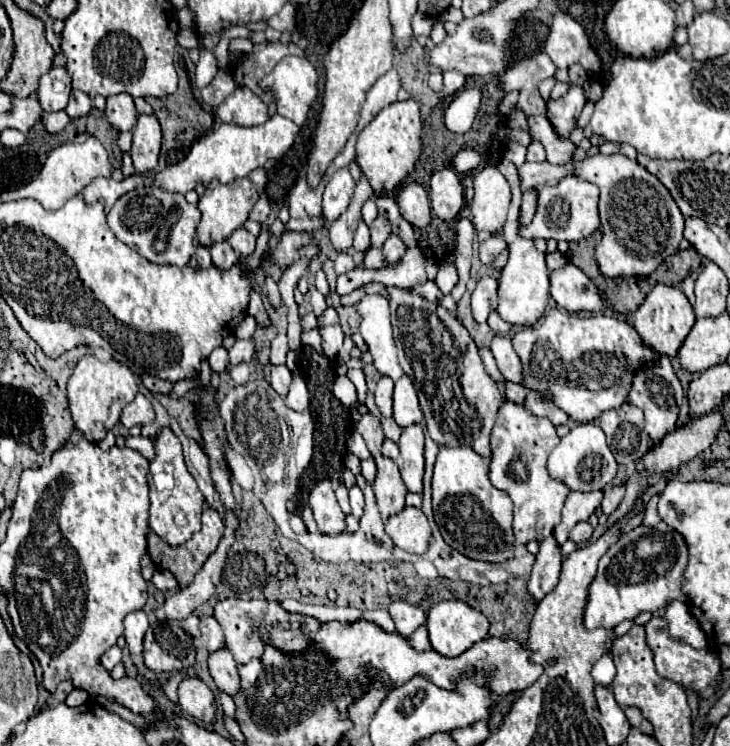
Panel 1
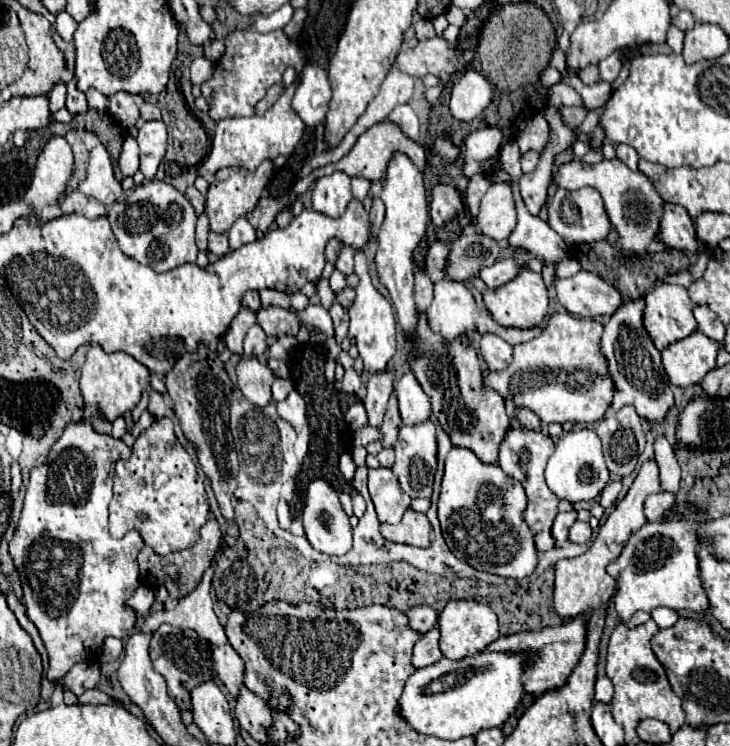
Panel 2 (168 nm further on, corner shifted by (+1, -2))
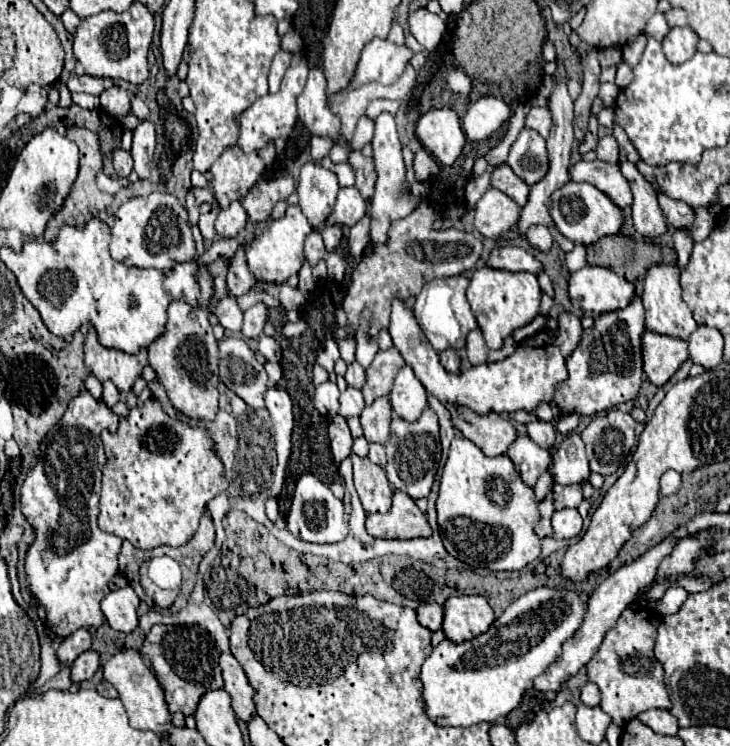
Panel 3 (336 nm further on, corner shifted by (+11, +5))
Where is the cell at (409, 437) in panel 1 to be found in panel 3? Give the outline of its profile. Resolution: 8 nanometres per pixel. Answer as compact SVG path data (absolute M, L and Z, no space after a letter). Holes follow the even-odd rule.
M426 408L416 422L406 422L406 420L394 416L390 438L384 444L384 448L388 454L388 464L384 470L386 470L386 476L392 484L392 488L406 492L414 500L426 498L430 494L434 474L438 470L438 460L440 460L438 416L430 408Z

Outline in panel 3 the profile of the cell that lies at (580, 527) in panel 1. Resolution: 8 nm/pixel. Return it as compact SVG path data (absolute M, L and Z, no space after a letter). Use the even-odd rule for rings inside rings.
M564 508L556 510L552 516L552 528L554 528L554 538L574 538L582 530L582 518L576 508Z

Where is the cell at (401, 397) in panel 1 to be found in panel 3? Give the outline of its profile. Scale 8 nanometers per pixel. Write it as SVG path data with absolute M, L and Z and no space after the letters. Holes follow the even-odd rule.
M404 366L398 372L392 394L390 394L390 404L392 404L392 410L408 422L418 420L420 412L428 406L426 390L420 384L420 380L414 376L410 366Z

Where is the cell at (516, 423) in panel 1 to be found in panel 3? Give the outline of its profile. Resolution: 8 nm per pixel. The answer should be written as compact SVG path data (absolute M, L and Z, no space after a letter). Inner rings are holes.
M518 436L510 444L506 456L514 462L518 474L522 476L522 482L526 486L534 486L536 480L548 468L548 456L550 456L550 452L540 448L530 436Z

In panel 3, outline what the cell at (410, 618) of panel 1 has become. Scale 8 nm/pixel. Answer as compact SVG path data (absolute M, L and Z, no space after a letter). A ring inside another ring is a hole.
M428 602L428 604L420 604L416 608L416 614L418 614L418 622L428 628L428 630L440 630L440 620L444 616L444 610L440 604L434 604L434 602Z

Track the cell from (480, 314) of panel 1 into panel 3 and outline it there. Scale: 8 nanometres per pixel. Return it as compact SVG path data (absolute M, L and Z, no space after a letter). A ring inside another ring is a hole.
M498 246L490 252L486 260L488 268L496 270L514 270L514 272L532 272L538 274L542 270L542 264L526 250L516 246Z

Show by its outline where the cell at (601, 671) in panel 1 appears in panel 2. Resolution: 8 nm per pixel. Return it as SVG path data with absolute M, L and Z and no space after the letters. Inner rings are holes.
M600 677L600 679L596 681L596 695L594 695L594 701L610 703L610 701L612 701L612 695L614 695L612 681L610 681L608 677Z

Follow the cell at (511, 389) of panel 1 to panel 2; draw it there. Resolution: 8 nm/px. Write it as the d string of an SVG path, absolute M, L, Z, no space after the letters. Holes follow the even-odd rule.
M518 409L518 421L520 421L522 427L526 427L526 429L542 431L542 423L540 423L540 419L538 419L530 409Z

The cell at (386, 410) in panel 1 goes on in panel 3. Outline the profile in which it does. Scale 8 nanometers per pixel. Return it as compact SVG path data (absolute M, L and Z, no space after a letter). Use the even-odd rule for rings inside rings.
M380 398L372 406L366 406L360 414L360 424L364 428L364 438L366 442L378 442L384 444L390 434L390 400Z

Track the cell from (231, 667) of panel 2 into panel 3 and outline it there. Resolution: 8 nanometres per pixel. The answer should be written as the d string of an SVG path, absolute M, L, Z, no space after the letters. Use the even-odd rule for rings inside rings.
M220 654L218 664L222 668L224 678L224 690L232 698L232 708L236 716L246 722L254 712L254 700L252 700L252 686L248 684L244 670L240 668L238 660L232 654Z

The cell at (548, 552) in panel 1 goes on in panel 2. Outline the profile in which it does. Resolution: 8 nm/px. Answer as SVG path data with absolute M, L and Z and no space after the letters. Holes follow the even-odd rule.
M568 511L568 513L558 513L556 519L554 519L554 525L552 525L552 535L558 539L558 541L564 541L568 539L568 527L576 521L576 511Z

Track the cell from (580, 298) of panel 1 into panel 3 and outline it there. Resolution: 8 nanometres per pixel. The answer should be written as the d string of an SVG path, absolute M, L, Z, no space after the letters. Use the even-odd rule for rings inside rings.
M586 266L568 278L568 298L584 314L604 314L628 306L634 284L608 268Z

